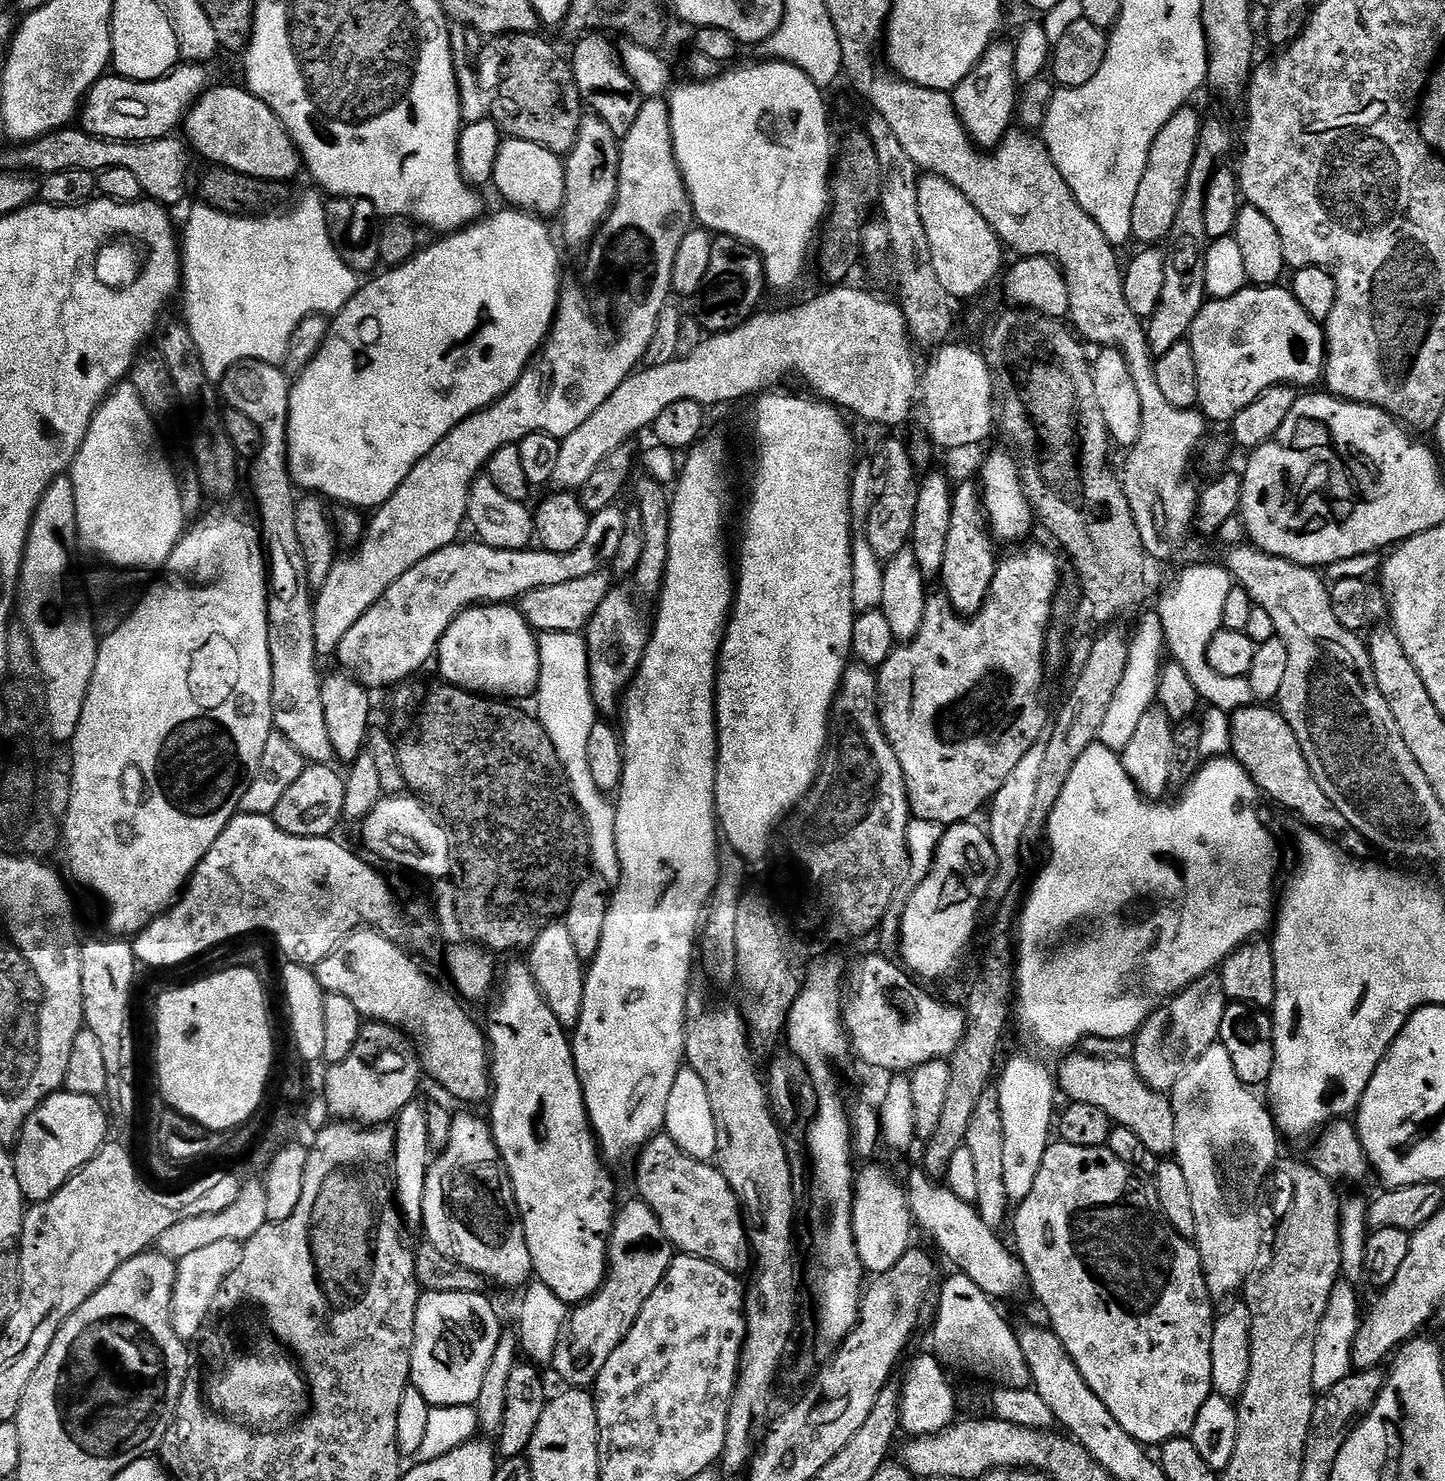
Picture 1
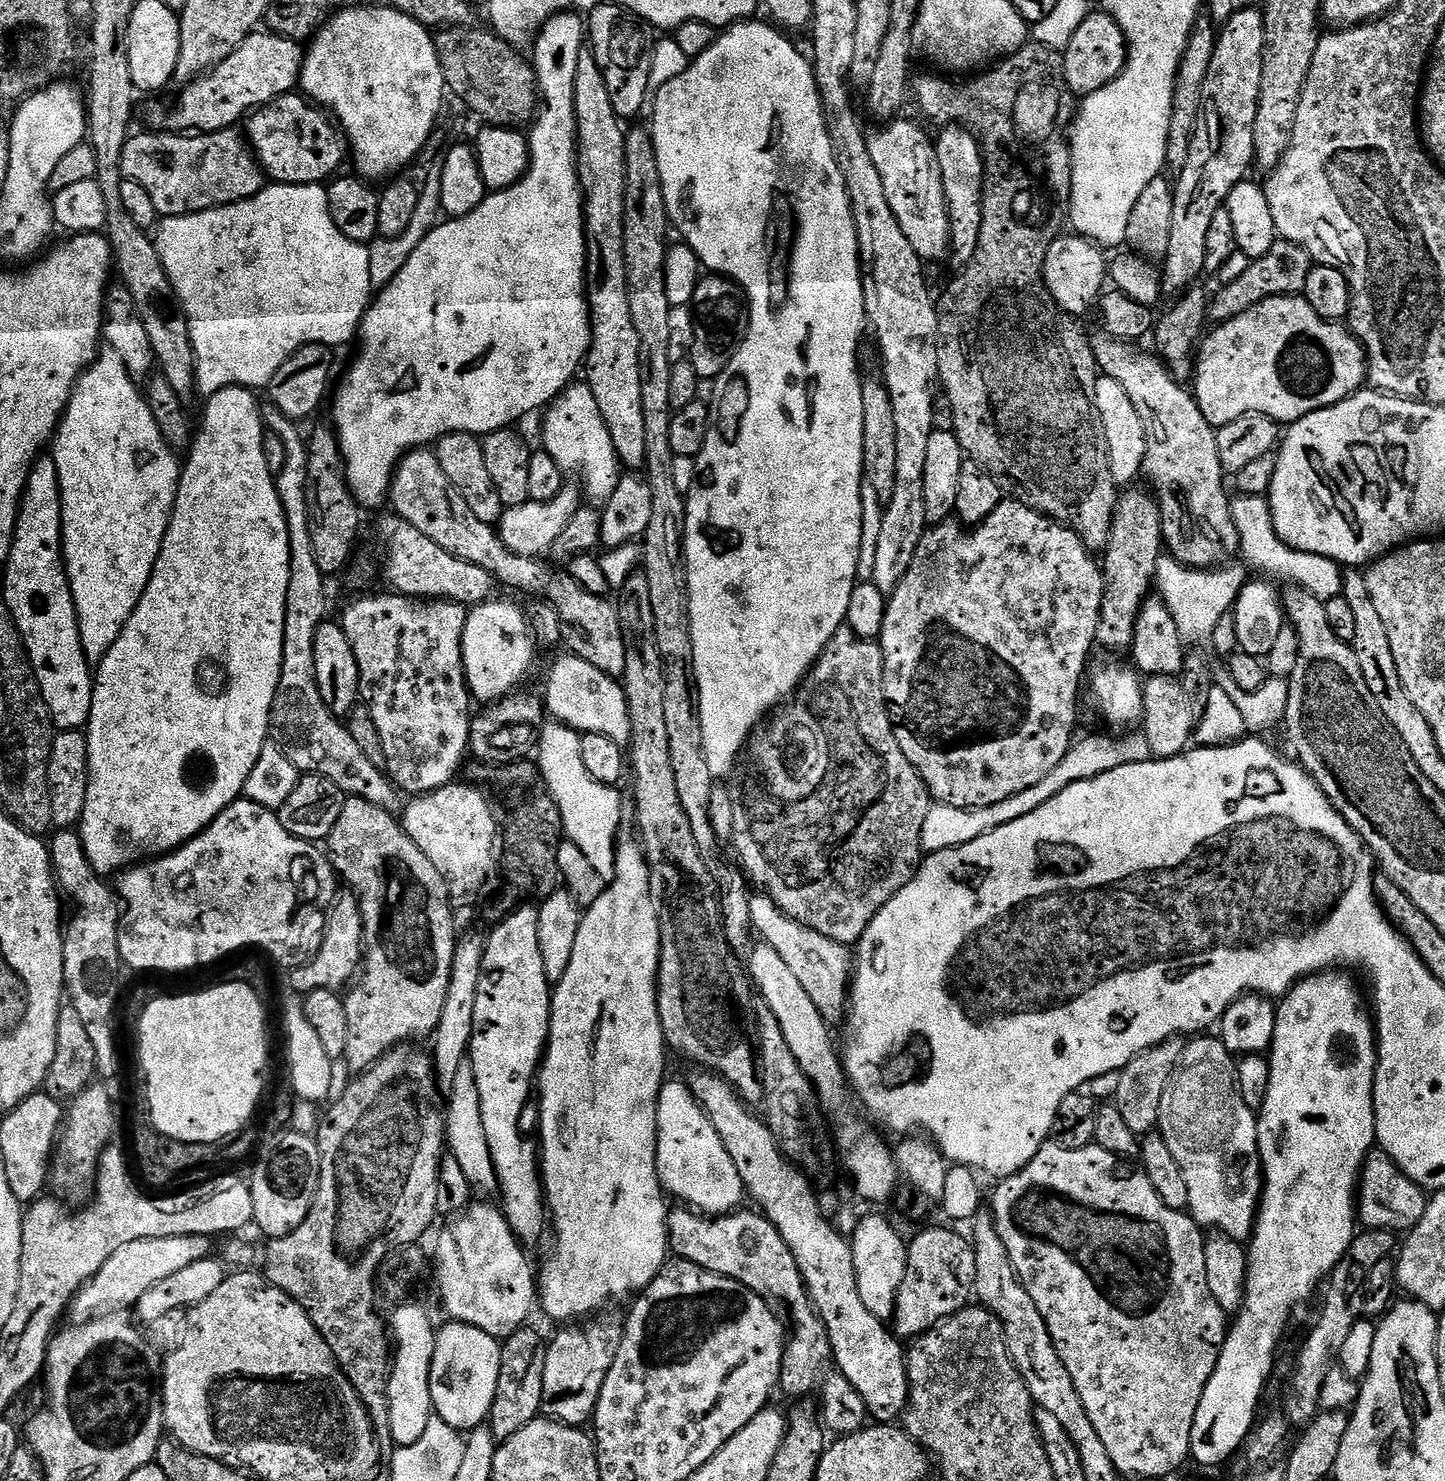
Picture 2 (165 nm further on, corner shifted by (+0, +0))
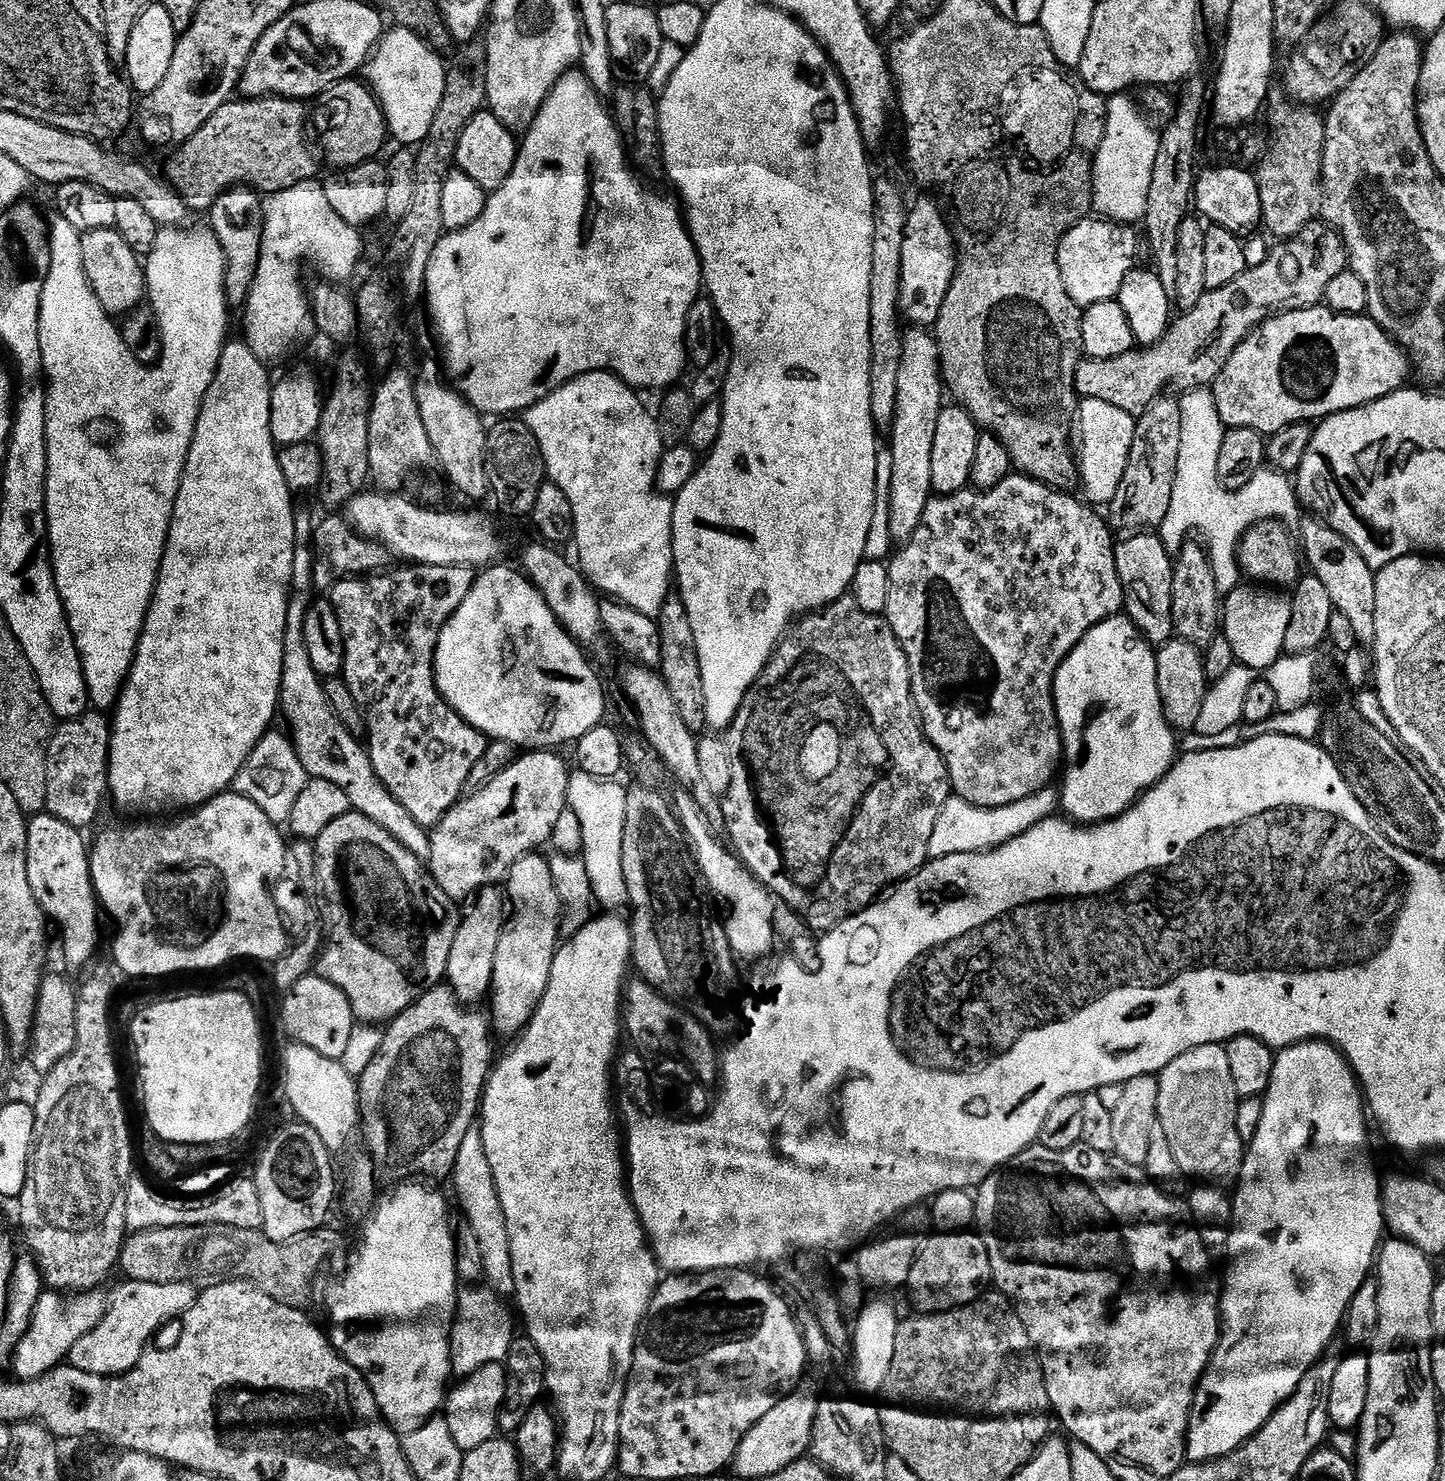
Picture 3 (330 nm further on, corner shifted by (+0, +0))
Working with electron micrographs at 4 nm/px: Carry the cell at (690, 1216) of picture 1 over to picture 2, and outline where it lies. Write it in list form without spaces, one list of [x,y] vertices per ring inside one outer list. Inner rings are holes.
[[[687,1206],[673,1207],[668,1214],[668,1247],[671,1255],[694,1262],[719,1276],[730,1278],[734,1282],[746,1286],[754,1294],[758,1294],[758,1298],[762,1298],[766,1302],[766,1306],[770,1306],[774,1315],[780,1317],[788,1331],[780,1367],[779,1391],[781,1393],[784,1391],[788,1396],[796,1396],[792,1398],[808,1398],[815,1394],[818,1397],[821,1421],[829,1433],[836,1432],[832,1434],[841,1437],[849,1436],[852,1432],[859,1432],[869,1419],[868,1407],[864,1405],[864,1399],[852,1389],[850,1382],[841,1378],[834,1367],[828,1331],[824,1329],[824,1323],[816,1315],[816,1309],[812,1307],[812,1299],[808,1297],[808,1287],[804,1285],[804,1279],[798,1270],[798,1262],[794,1258],[790,1246],[786,1246],[779,1230],[759,1211],[744,1211],[737,1210],[731,1214],[713,1218]]]

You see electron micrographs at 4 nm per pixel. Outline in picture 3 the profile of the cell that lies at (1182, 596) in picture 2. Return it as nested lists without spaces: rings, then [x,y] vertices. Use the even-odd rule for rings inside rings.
[[[1196,389],[1181,395],[1182,433],[1179,443],[1178,470],[1175,472],[1174,489],[1166,518],[1161,522],[1158,535],[1171,554],[1179,552],[1187,543],[1190,532],[1202,534],[1202,542],[1208,550],[1211,569],[1214,570],[1215,584],[1222,596],[1231,593],[1242,580],[1239,566],[1241,538],[1254,525],[1268,520],[1279,520],[1289,529],[1299,529],[1302,513],[1299,496],[1293,481],[1282,472],[1263,467],[1254,478],[1242,486],[1242,490],[1226,491],[1218,482],[1217,464],[1224,423],[1217,412],[1213,394],[1209,389]]]

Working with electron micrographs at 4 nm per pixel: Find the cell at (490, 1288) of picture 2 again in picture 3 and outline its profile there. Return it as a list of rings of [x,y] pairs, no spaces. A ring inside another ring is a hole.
[[[468,1286],[459,1293],[452,1321],[453,1377],[463,1378],[482,1370],[482,1366],[503,1364],[514,1339],[514,1312],[504,1304],[507,1303],[488,1286]]]

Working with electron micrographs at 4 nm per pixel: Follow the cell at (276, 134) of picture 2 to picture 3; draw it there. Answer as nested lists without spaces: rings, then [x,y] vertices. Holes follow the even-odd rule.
[[[349,78],[347,80],[339,80],[337,84],[332,84],[320,95],[318,98],[318,104],[321,104],[324,107],[324,133],[320,136],[320,148],[319,151],[322,153],[324,151],[324,156],[329,160],[333,165],[331,166],[336,170],[343,170],[345,168],[353,168],[354,166],[358,166],[359,164],[364,164],[367,160],[377,159],[381,154],[380,151],[384,148],[384,143],[389,143],[390,137],[388,135],[388,123],[386,122],[386,118],[384,117],[384,111],[382,110],[382,106],[376,100],[375,94],[372,92],[371,88],[368,87],[367,83],[363,79],[360,78]]]

